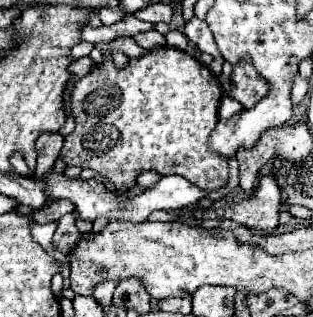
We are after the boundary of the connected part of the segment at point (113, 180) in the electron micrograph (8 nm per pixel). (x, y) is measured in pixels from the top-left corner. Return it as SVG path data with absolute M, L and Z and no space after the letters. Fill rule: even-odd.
M160 46L156 50L150 50L146 52L142 58L130 58L128 64L124 68L118 68L112 60L112 50L104 50L102 52L102 62L94 66L94 70L90 74L86 74L84 78L80 78L72 92L70 92L70 114L74 116L74 122L76 122L76 128L72 134L68 134L64 138L64 146L62 146L62 152L60 152L60 158L66 162L66 166L78 166L78 168L90 168L98 174L102 174L110 184L114 184L116 190L120 188L134 188L136 186L136 178L142 174L142 172L158 172L160 176L170 176L170 174L180 174L184 178L188 178L192 184L196 184L198 188L206 190L206 192L214 192L214 190L220 190L228 184L228 162L226 158L214 154L210 148L208 148L208 140L218 124L218 106L220 106L220 100L222 100L222 86L218 82L218 76L208 68L204 66L200 60L192 58L190 54L178 50L178 48L172 48L172 46Z

